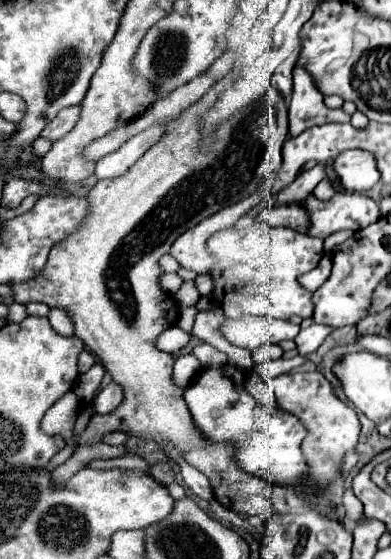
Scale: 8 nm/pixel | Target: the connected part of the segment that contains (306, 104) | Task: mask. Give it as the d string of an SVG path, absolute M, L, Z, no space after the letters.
M303 66L293 70L293 98L289 104L289 134L301 134L307 128L327 122L349 122L351 116L343 110L329 110L315 80Z

